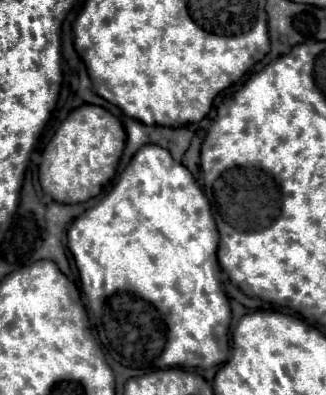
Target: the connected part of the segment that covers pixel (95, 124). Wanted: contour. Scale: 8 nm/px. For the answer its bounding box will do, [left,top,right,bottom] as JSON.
[39,104,125,204]

